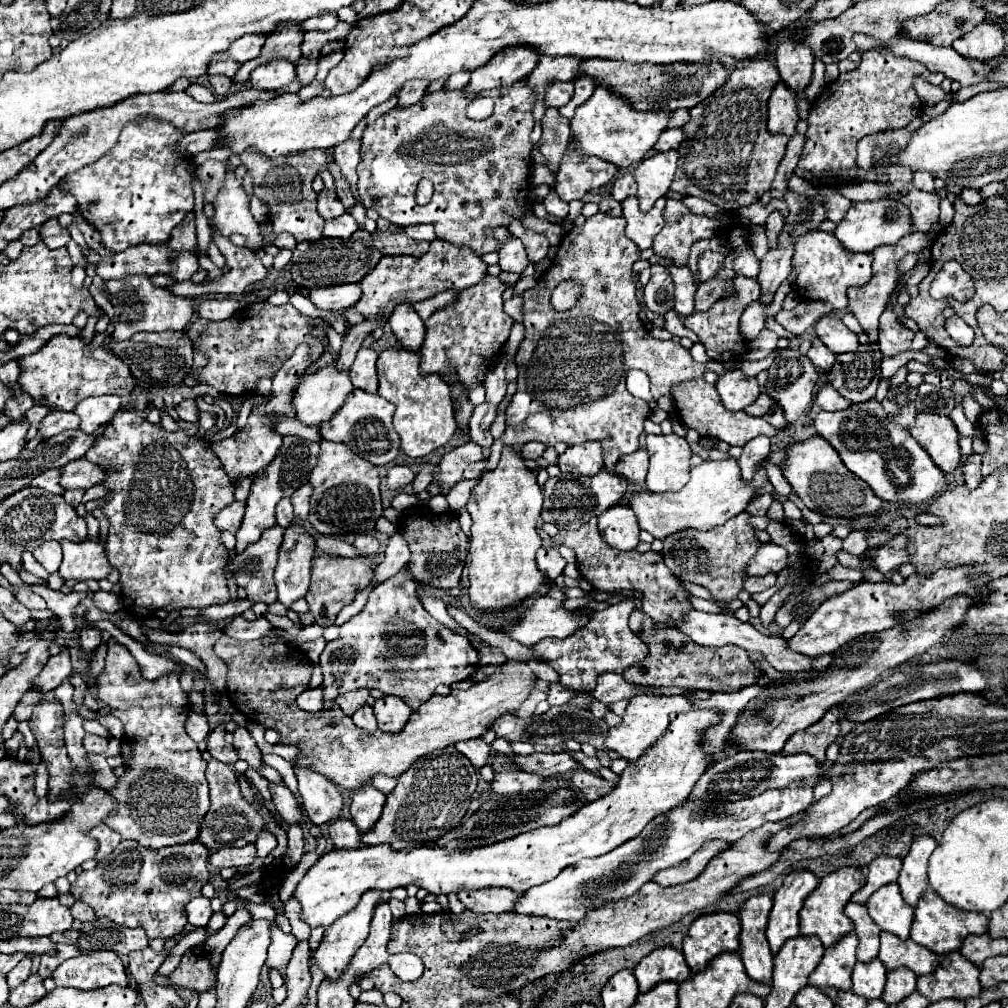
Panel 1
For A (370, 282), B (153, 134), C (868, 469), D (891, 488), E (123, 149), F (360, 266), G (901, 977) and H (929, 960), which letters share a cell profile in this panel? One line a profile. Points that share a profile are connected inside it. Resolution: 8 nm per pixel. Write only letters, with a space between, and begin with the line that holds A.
A
B E
C D
F
G
H

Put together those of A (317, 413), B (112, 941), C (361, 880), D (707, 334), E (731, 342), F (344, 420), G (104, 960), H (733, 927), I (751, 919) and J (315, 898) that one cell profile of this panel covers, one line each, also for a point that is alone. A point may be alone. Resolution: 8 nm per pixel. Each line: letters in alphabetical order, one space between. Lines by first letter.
A
B
C J
D E
F
G
H
I

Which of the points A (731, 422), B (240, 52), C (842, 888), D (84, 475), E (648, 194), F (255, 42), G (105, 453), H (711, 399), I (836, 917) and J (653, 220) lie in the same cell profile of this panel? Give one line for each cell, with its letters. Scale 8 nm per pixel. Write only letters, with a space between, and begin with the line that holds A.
A H
B F
C I
D
E
G
J

